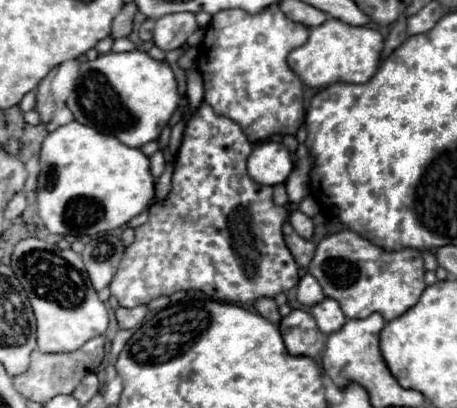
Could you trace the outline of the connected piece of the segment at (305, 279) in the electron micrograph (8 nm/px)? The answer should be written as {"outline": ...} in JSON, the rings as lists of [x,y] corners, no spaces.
{"outline":[[[307,273],[307,275],[301,277],[301,281],[297,285],[297,299],[299,299],[301,305],[309,305],[309,307],[325,299],[321,285],[317,283],[317,279],[313,275]]]}

